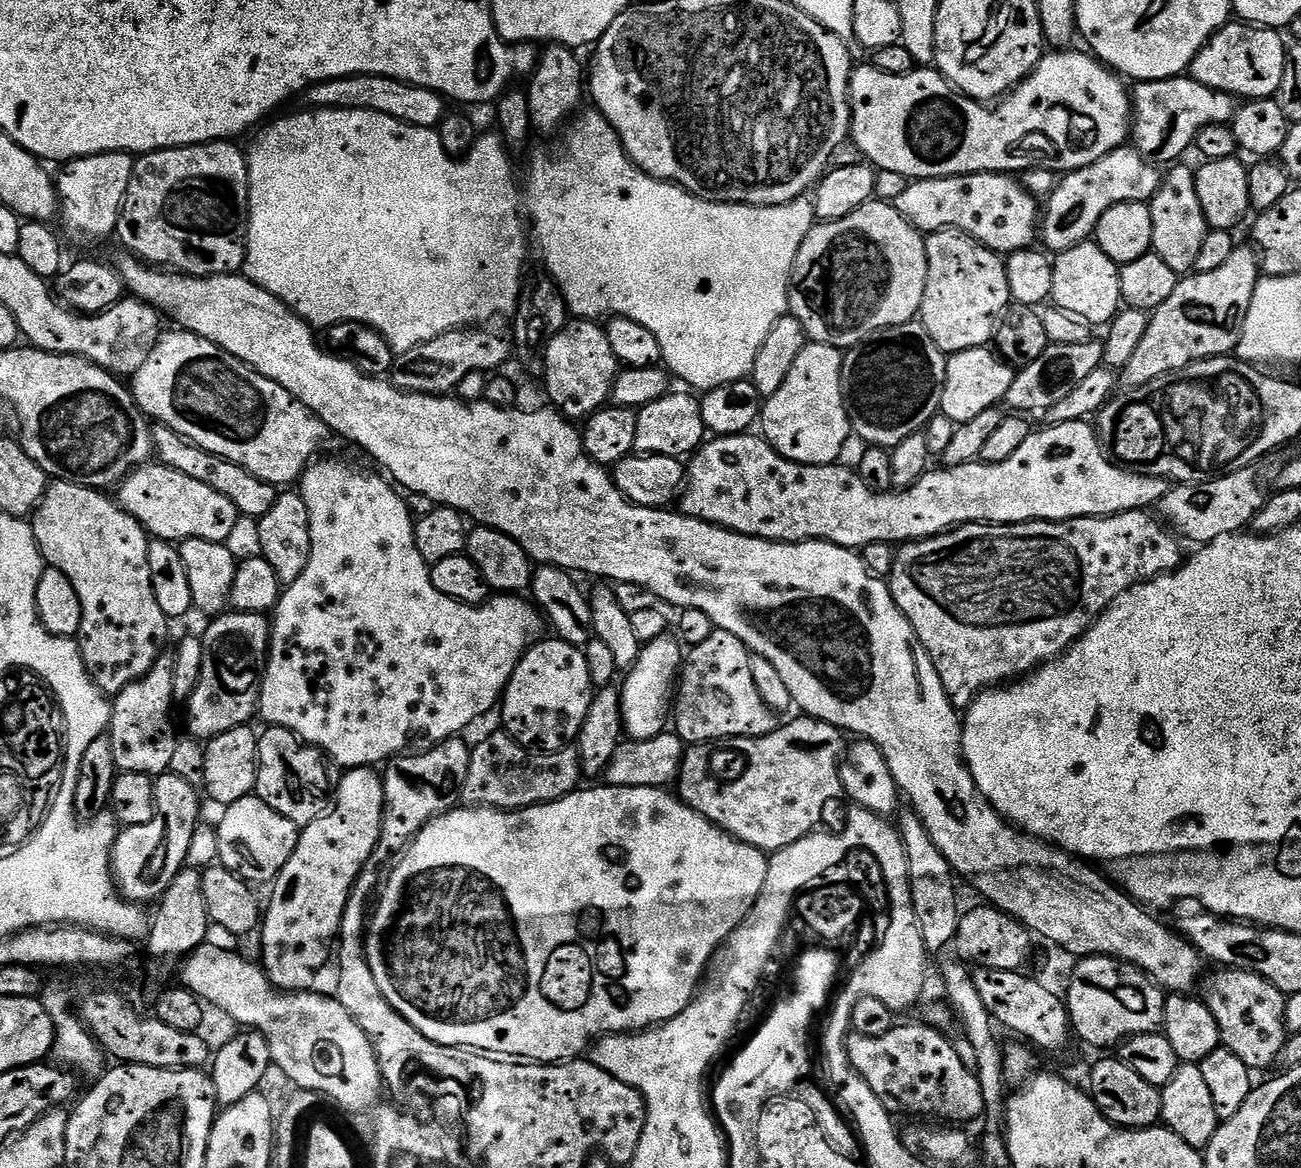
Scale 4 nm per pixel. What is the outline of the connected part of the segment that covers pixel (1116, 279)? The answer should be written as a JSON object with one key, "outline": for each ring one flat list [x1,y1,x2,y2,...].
{"outline":[[1085,242,1055,257,1052,273,1051,303,1062,310,1082,314,1093,326,1111,324,1116,313,1121,311,1120,265,1114,263,1094,242]]}

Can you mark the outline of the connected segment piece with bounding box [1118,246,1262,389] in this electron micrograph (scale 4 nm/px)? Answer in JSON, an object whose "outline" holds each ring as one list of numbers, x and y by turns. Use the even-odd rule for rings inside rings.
{"outline":[[1237,246,1218,270,1193,271,1185,275,1174,294,1151,313,1146,334,1142,342,1138,342,1138,350,1134,350,1130,362,1126,362,1119,373,1119,383,1125,389,1146,386,1146,382,1182,370,1196,360,1224,358,1235,353,1240,330,1250,310,1250,298,1254,298,1256,283,1262,278,1261,261,1249,248]]}

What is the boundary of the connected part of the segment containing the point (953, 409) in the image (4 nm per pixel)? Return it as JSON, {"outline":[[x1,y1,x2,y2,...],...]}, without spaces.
{"outline":[[987,347,951,353,946,366,940,412,955,425,970,422,970,418,982,414,982,410,990,410,1003,401,1012,385,1013,375,1013,369,995,351]]}

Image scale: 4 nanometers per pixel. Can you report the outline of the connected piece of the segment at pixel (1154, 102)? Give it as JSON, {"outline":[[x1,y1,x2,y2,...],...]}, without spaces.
{"outline":[[1191,75,1171,76,1168,80,1146,80,1131,89,1132,127,1130,140,1142,158,1157,166,1179,161,1187,148,1193,147,1199,132,1211,124,1231,125,1238,107,1237,97,1216,92,1193,80]]}

